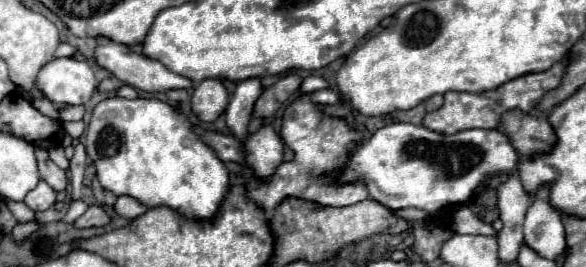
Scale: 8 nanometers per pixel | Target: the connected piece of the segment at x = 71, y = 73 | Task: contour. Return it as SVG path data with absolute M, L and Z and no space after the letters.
M59 57L39 71L37 89L53 103L85 105L97 89L97 79L87 61Z

